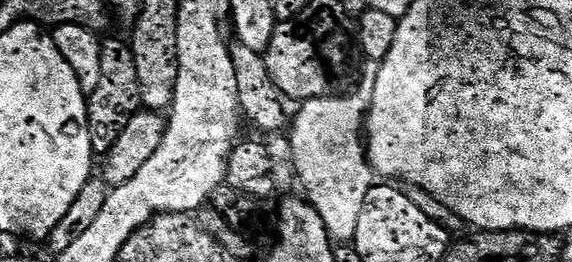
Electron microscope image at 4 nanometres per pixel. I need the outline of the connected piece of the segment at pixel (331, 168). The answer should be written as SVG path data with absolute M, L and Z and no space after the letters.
M371 83L358 88L342 96L303 101L295 109L290 125L290 163L296 170L299 187L304 187L303 195L318 210L329 236L336 242L355 241L362 206L374 187L374 173L368 163L364 137L374 88Z

